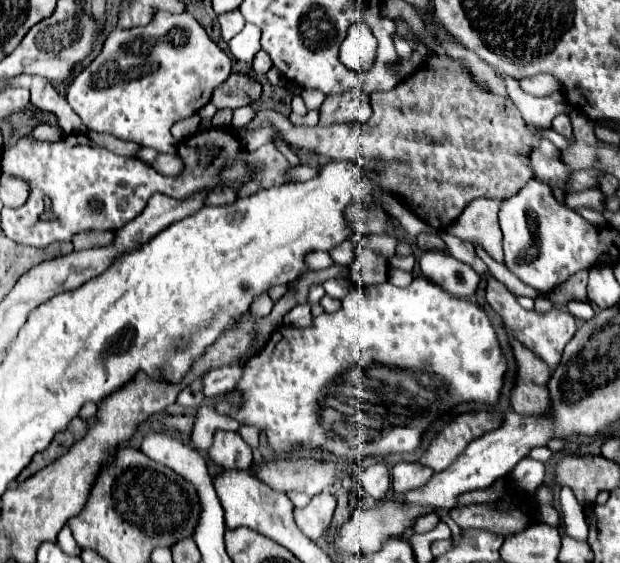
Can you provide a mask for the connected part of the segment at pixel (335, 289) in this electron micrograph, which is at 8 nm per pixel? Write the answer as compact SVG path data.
M332 278L332 280L326 280L326 282L324 282L326 294L328 294L328 296L332 296L332 298L338 298L338 300L346 298L346 294L348 294L350 286L352 286L352 284L350 284L350 282L346 282L344 278Z

